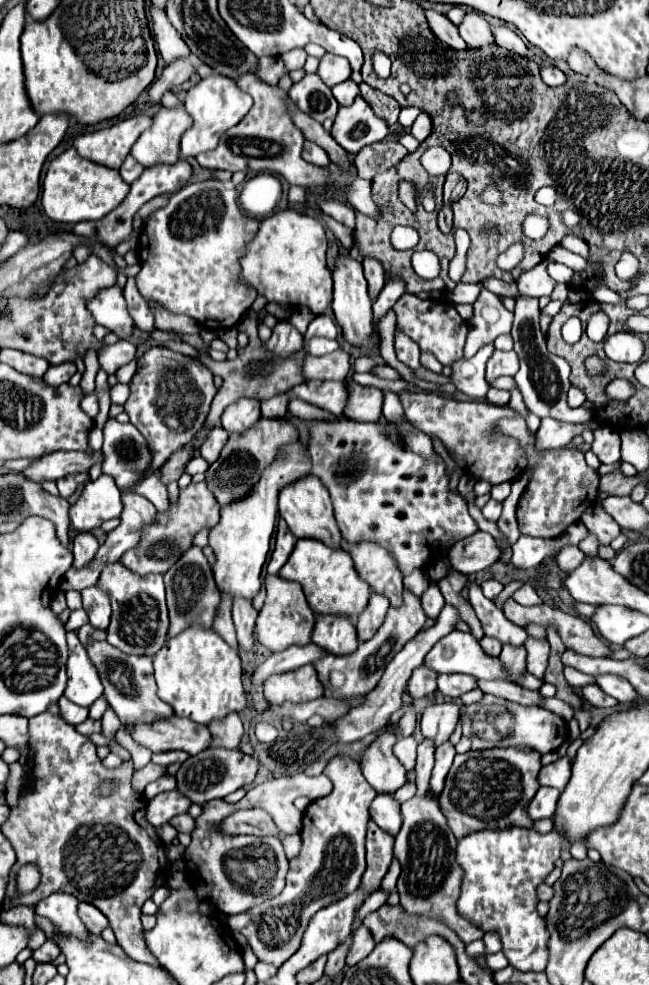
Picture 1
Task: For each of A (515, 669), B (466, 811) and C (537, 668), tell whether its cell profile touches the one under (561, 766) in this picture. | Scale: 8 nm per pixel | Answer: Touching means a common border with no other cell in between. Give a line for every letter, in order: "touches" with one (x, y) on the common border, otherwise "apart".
A: apart
B: touches (536, 777)
C: apart

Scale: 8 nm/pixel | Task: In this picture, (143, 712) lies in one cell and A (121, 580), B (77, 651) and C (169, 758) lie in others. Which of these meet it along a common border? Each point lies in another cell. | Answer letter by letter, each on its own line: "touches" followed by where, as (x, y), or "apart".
A: touches (127, 653)
B: touches (95, 669)
C: apart

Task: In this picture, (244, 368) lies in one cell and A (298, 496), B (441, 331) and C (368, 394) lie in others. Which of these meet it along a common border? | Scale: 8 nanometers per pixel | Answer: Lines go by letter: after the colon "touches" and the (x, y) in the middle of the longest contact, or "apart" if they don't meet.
A: apart
B: apart
C: apart

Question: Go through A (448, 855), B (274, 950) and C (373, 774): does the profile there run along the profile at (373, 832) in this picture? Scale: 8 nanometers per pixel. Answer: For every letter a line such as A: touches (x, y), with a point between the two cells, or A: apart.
A: touches (393, 847)
B: touches (365, 853)
C: apart

